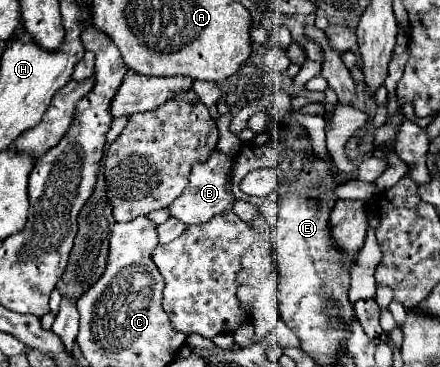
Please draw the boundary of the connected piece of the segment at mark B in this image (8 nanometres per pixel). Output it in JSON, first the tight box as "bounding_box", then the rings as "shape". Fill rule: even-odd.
{"bounding_box":[168,150,234,224],"shape":[[[214,150],[212,156],[210,156],[210,160],[206,164],[196,164],[192,168],[188,186],[168,206],[170,216],[176,218],[176,220],[180,220],[180,222],[184,222],[184,224],[200,224],[200,222],[208,222],[216,214],[232,210],[234,196],[230,192],[230,170],[232,170],[232,158],[224,156],[220,150]]]}

